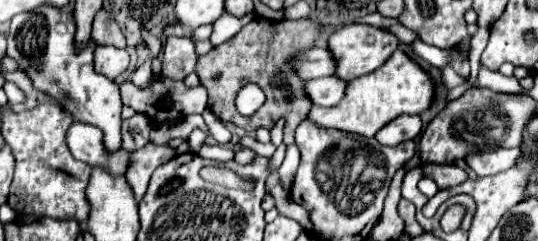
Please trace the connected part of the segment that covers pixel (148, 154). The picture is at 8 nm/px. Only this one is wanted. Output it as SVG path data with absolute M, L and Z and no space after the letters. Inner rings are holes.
M148 143L146 147L134 151L128 161L130 167L126 171L126 179L134 189L134 197L136 201L142 199L142 195L146 193L148 187L148 179L154 173L154 169L162 163L168 163L172 157L176 157L176 147L170 145L154 145Z

